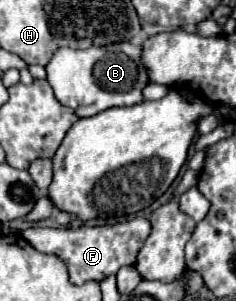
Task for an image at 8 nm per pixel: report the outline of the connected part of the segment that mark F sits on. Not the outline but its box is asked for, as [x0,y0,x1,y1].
[23,218,151,284]

